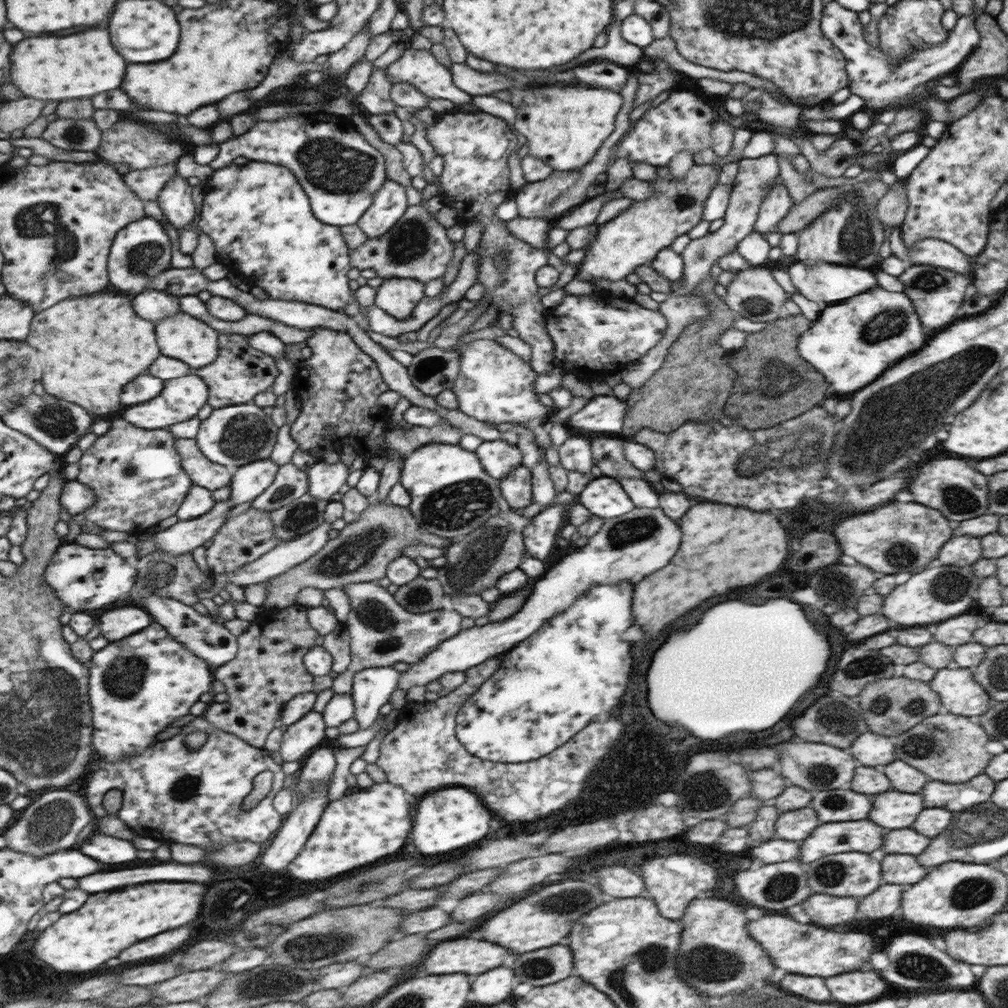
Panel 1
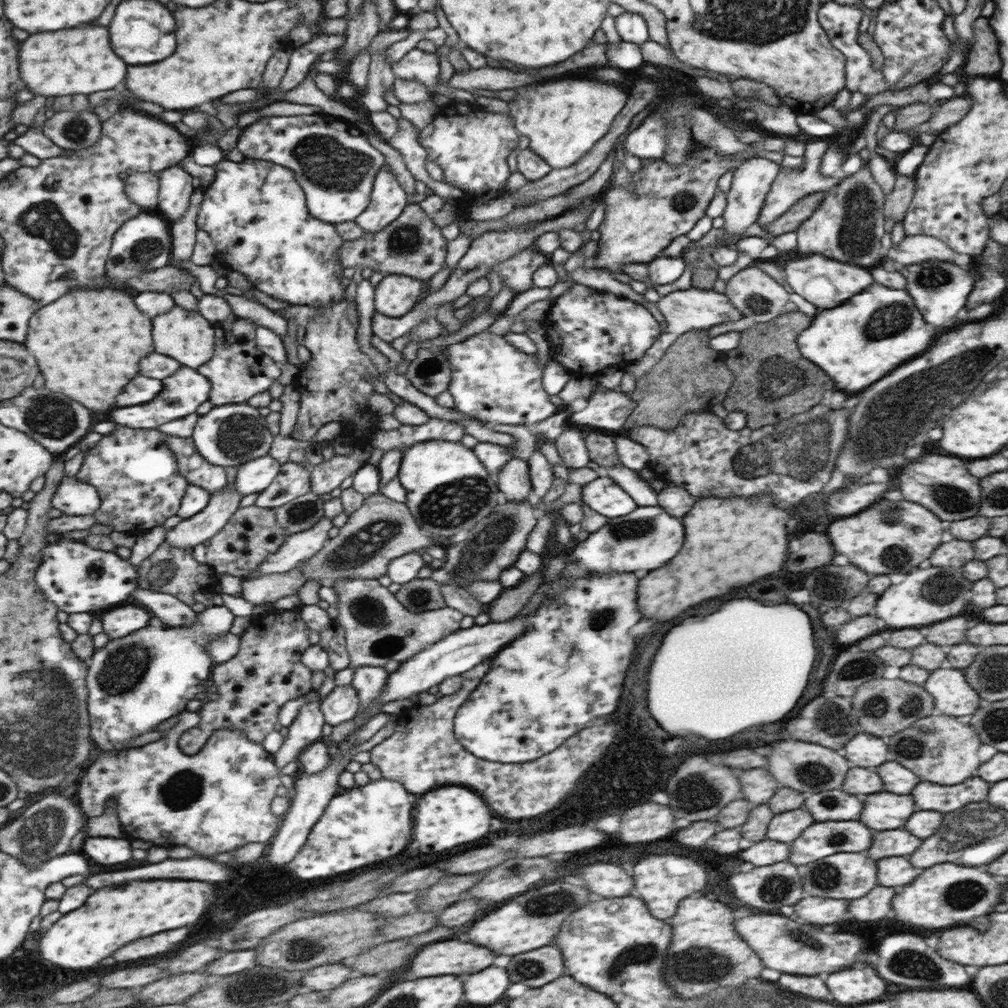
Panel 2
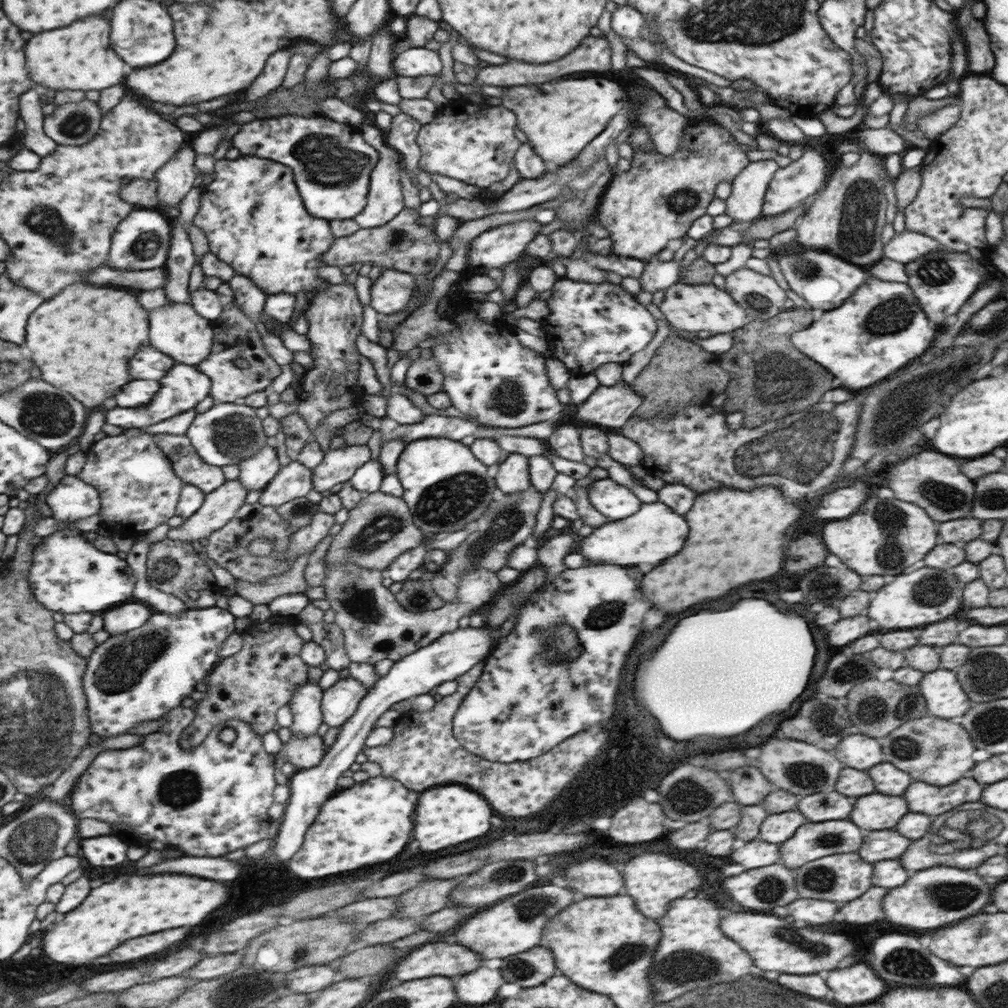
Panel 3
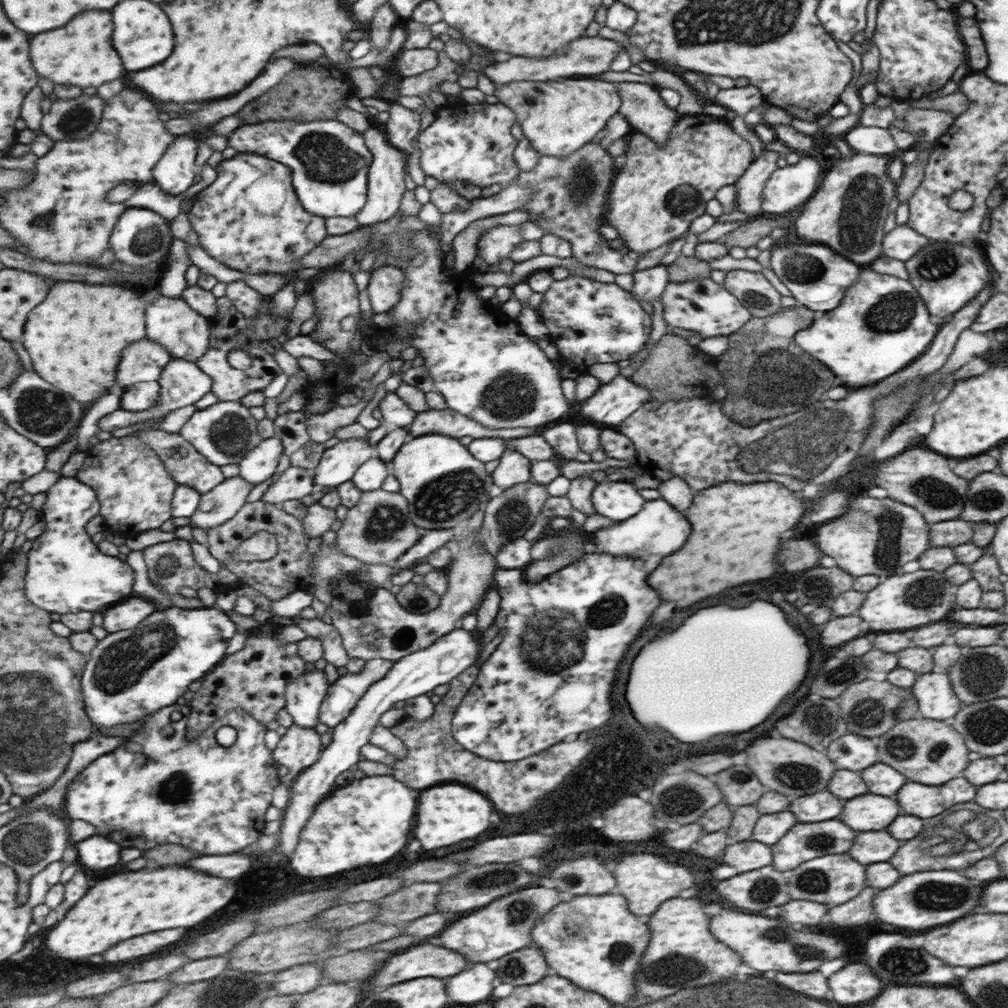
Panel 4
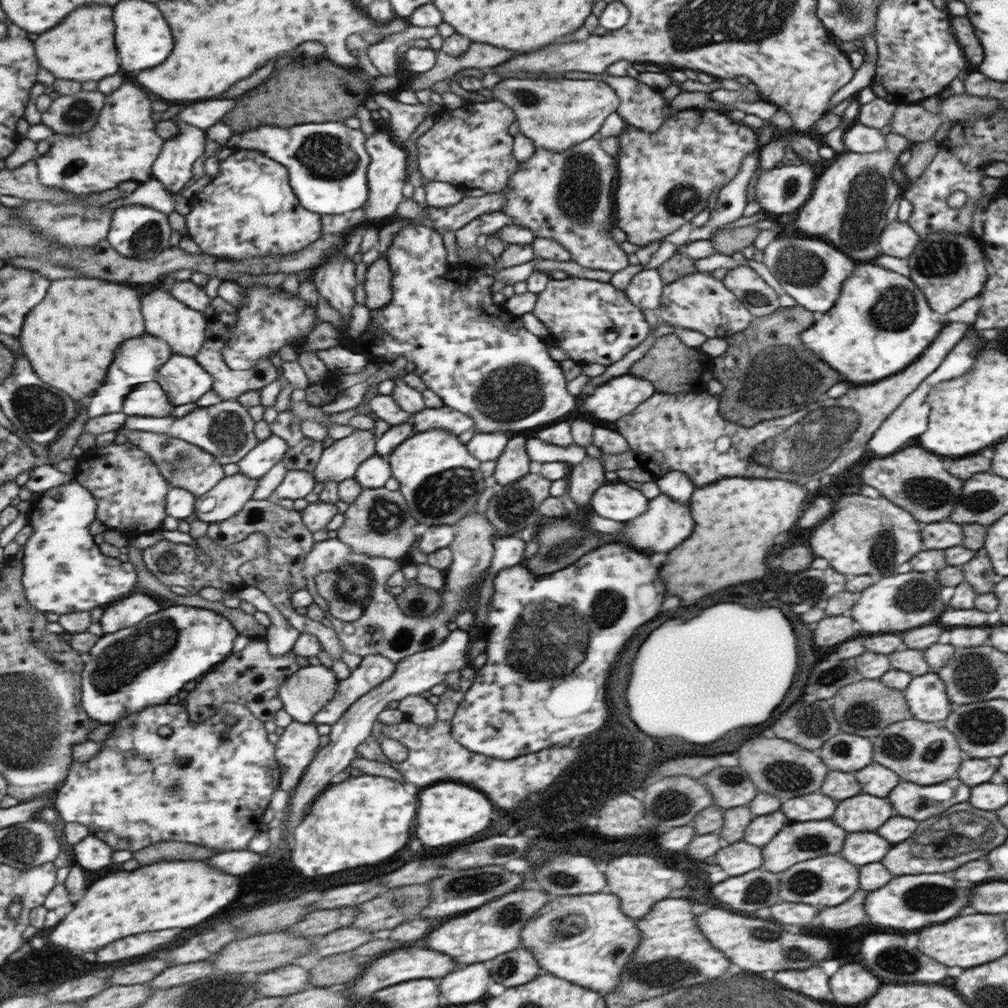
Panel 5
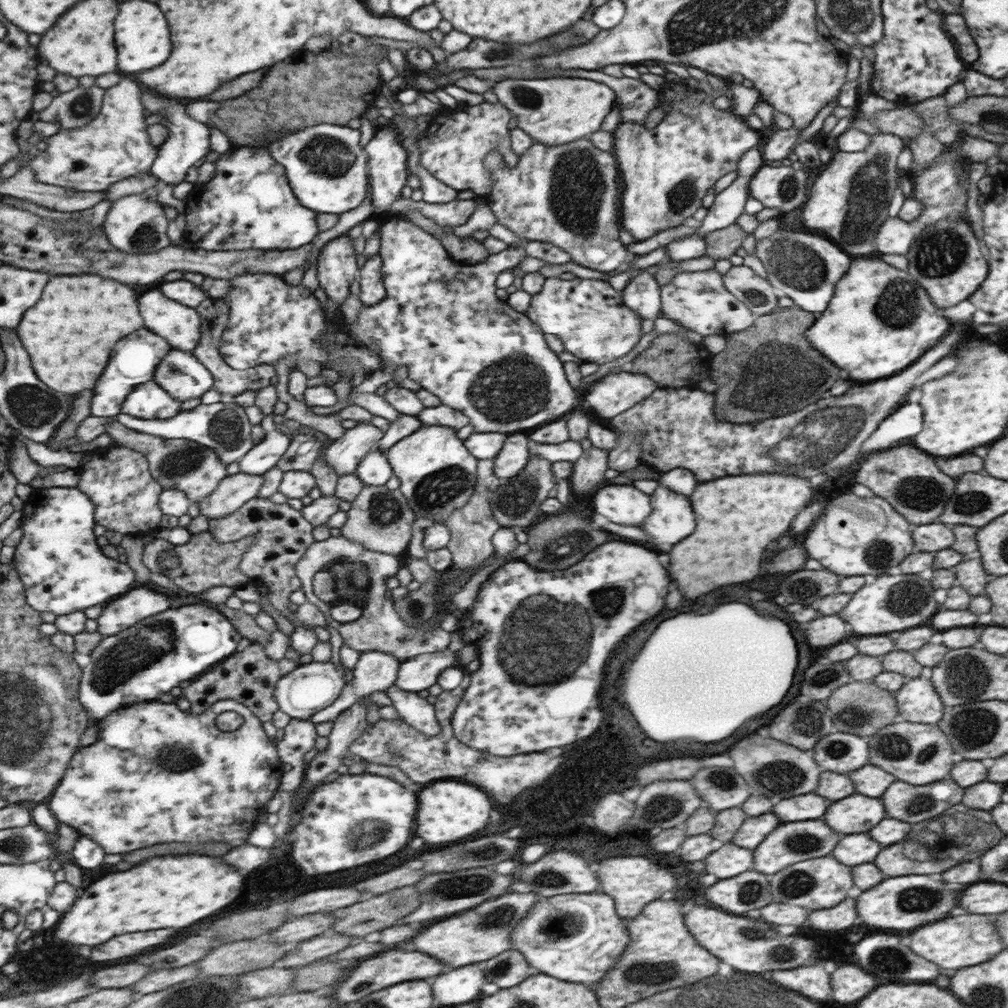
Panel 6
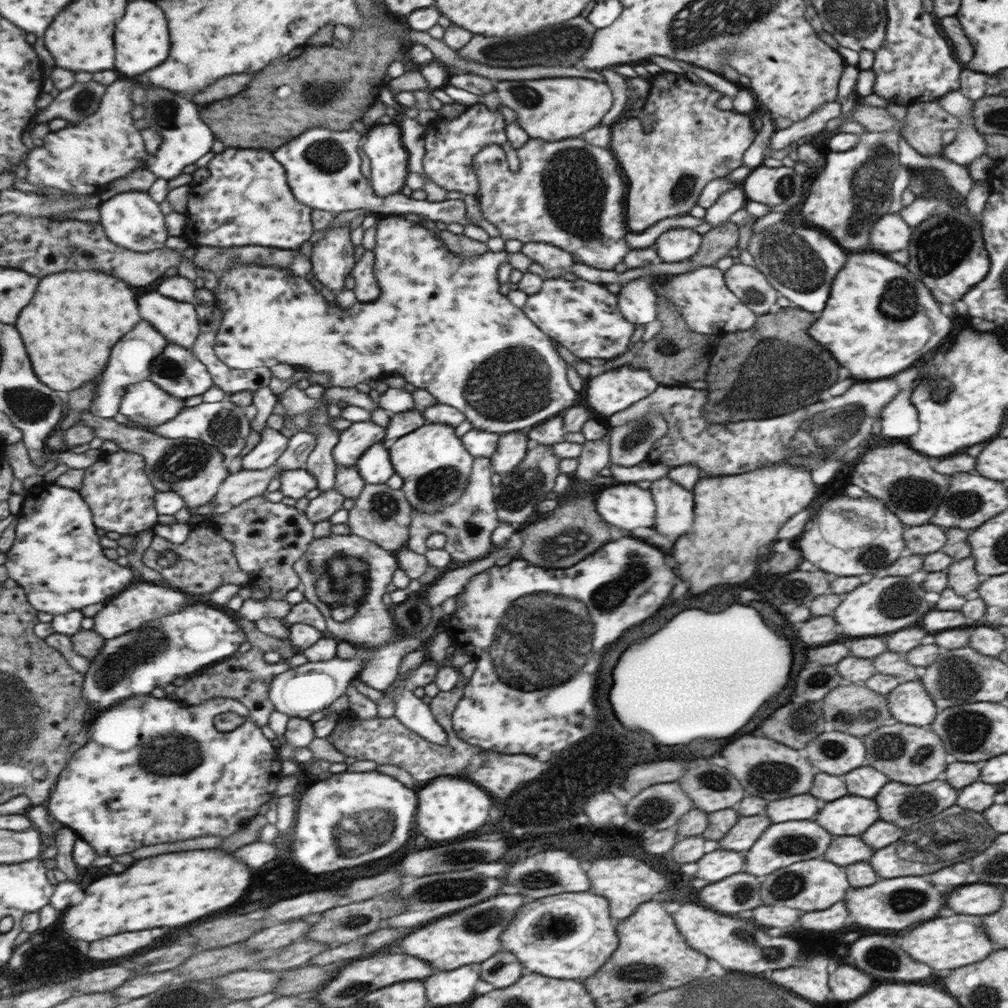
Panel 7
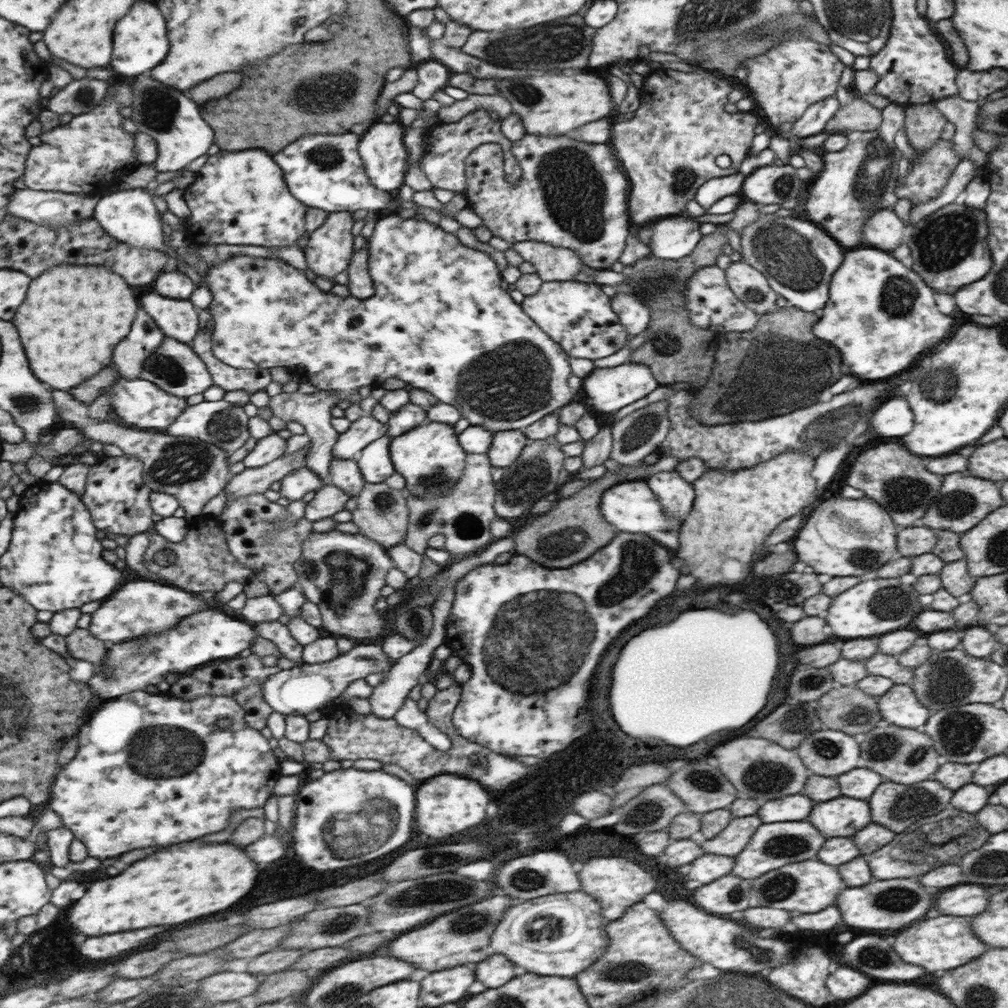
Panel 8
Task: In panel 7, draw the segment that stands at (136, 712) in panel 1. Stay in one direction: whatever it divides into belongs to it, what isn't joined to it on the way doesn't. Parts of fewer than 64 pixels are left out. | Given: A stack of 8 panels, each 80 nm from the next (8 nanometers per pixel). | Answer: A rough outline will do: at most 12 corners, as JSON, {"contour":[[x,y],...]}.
{"contour":[[217,606],[107,639],[85,674],[95,714],[238,654]]}

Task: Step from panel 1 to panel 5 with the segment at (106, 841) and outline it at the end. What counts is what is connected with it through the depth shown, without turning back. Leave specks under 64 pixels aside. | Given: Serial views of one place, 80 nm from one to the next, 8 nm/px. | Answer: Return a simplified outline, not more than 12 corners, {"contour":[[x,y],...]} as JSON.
{"contour":[[86,836],[70,852],[76,864],[101,870],[113,862],[113,848]]}

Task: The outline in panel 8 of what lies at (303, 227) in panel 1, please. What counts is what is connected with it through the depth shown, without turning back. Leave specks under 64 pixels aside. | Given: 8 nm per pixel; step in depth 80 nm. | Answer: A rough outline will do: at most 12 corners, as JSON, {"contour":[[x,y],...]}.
{"contour":[[265,150],[222,151],[185,188],[188,239],[293,246],[303,204]]}

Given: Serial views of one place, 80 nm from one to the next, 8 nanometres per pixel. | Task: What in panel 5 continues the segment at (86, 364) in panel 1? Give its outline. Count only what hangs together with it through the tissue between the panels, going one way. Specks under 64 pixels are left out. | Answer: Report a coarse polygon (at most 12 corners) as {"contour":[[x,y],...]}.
{"contour":[[55,280],[19,340],[81,400],[146,332],[137,290]]}

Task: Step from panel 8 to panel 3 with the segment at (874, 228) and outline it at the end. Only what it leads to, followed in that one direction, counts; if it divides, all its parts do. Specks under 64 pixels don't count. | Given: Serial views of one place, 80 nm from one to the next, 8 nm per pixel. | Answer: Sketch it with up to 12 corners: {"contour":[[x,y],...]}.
{"contour":[[903,229],[883,256],[907,264],[941,249],[933,238]]}

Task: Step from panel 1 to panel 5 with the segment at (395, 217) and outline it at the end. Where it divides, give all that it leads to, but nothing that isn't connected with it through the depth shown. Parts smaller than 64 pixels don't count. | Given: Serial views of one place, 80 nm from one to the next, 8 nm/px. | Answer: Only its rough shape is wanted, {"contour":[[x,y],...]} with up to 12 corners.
{"contour":[[391,132],[366,142],[370,198],[364,224],[397,215],[407,154]]}

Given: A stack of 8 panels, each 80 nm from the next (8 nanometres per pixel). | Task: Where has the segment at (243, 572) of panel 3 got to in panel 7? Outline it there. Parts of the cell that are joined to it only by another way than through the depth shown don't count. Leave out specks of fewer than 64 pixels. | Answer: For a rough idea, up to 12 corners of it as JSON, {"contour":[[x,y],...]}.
{"contour":[[259,495],[209,522],[272,600],[301,588],[304,512]]}

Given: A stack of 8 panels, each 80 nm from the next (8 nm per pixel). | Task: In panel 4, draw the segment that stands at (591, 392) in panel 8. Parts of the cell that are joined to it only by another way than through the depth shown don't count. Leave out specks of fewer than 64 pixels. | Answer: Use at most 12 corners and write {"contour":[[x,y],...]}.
{"contour":[[618,374],[579,404],[579,416],[615,428],[651,398]]}

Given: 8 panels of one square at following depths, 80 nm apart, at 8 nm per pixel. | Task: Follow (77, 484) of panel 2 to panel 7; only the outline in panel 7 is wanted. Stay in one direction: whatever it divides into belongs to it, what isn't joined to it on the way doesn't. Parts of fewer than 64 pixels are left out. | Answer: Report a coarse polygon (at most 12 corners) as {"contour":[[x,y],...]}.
{"contour":[[52,483],[22,503],[8,578],[52,615],[109,602],[133,570]]}

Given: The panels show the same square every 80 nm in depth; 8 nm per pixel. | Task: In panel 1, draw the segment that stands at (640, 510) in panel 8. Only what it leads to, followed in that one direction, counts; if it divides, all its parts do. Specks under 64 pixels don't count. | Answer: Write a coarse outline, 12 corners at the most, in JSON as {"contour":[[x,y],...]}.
{"contour":[[594,463],[577,503],[611,519],[634,510],[614,477]]}

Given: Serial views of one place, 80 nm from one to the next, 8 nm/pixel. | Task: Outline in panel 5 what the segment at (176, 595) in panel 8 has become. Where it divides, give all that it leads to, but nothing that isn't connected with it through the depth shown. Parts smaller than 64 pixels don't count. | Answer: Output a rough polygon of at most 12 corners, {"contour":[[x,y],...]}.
{"contour":[[133,596],[107,608],[105,635],[132,628],[159,612],[151,596]]}

